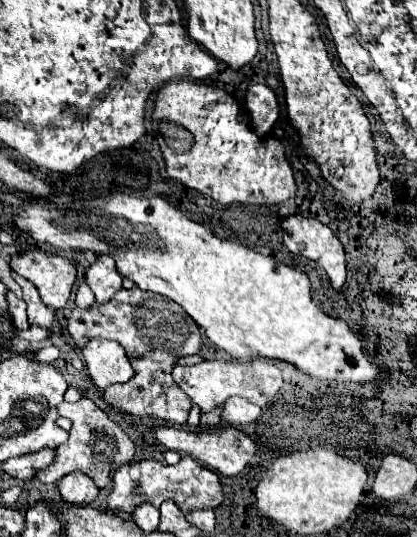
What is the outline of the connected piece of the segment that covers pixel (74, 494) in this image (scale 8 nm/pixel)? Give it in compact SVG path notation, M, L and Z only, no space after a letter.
M76 471L76 473L64 475L64 479L60 479L58 493L60 493L60 497L66 503L72 503L72 505L88 505L90 501L96 499L98 489L96 489L94 481L88 479L88 475Z

